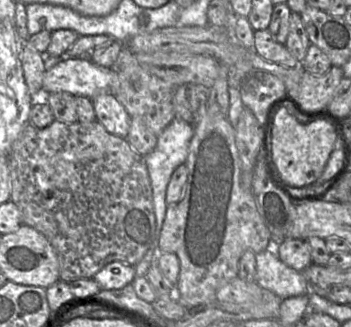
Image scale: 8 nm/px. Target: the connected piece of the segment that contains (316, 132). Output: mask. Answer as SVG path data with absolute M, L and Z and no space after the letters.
M281 108L275 115L268 137L268 153L282 179L296 187L310 186L321 173L335 146L335 132L325 120L302 125L296 116Z

